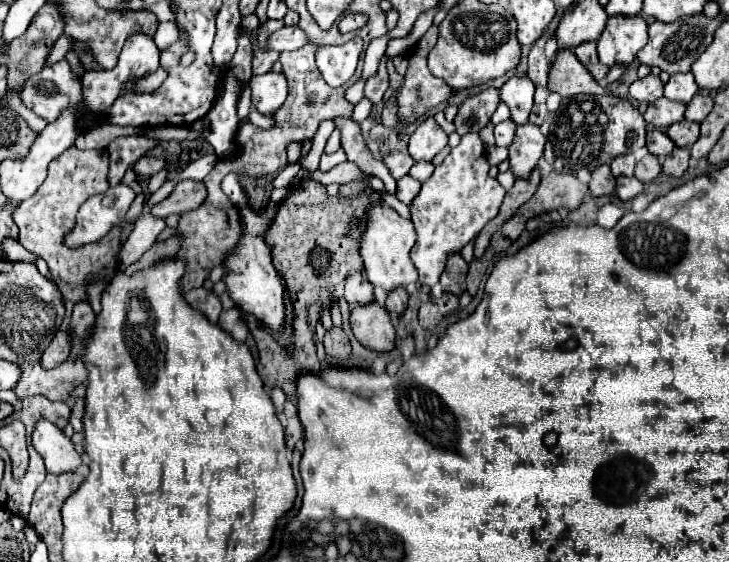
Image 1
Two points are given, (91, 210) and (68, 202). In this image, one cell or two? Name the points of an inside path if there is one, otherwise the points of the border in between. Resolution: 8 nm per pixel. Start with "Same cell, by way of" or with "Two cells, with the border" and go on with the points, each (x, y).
Two cells, with the border (90, 197), (81, 204), (76, 215), (75, 227), (64, 235), (63, 242)

